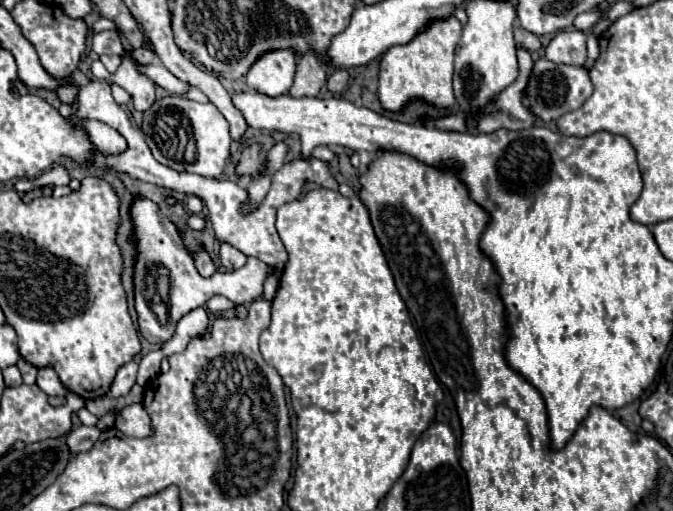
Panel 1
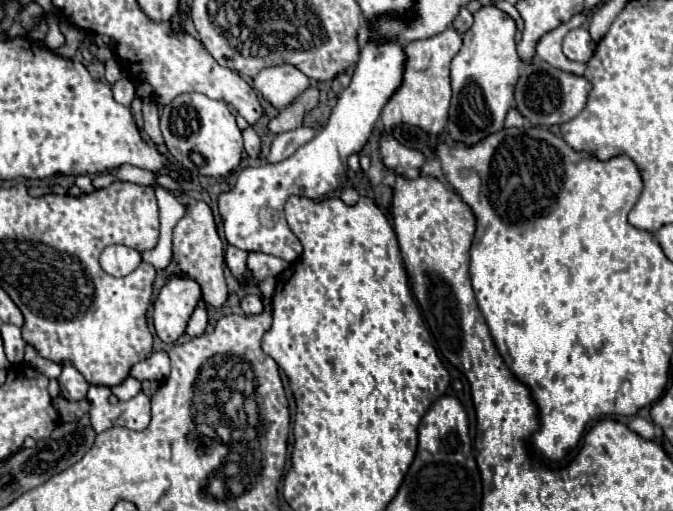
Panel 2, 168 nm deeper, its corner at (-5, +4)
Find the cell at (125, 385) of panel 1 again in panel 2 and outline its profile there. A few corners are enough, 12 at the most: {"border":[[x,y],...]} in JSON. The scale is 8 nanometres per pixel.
{"border":[[159,351],[131,367],[131,377],[165,381],[169,355]]}

